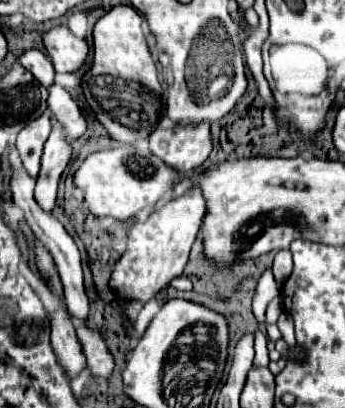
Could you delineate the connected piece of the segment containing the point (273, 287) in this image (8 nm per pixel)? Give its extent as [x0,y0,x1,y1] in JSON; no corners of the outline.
[253,270,279,332]

